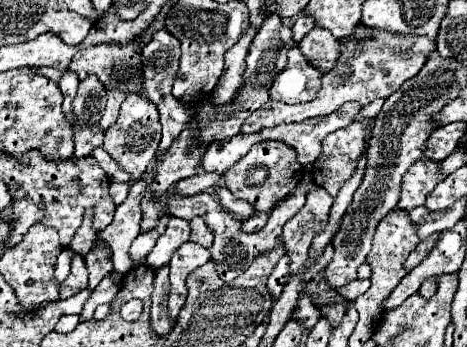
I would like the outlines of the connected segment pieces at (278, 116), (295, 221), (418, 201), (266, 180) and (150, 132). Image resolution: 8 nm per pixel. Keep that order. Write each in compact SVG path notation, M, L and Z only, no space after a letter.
M366 27L374 39L370 43L350 43L350 37L340 41L340 59L336 65L322 75L322 87L318 91L318 97L310 103L300 105L286 105L278 101L268 101L258 111L254 111L242 125L242 133L256 133L264 127L274 127L278 123L296 123L318 115L328 115L336 109L340 109L348 101L358 101L360 105L366 105L378 97L390 97L394 91L400 89L400 85L414 77L422 65L428 61L428 57L436 51L436 43L432 39L414 37L414 35L398 35L386 29L378 27Z
M316 187L314 191L308 193L306 205L290 221L286 221L284 231L282 231L282 241L284 241L284 247L286 247L286 255L290 257L290 267L288 267L288 275L290 277L302 275L302 281L308 283L308 281L314 279L316 273L320 273L330 263L330 259L334 255L332 243L328 243L326 251L322 251L322 255L318 255L318 259L314 259L312 263L310 263L310 243L312 243L314 235L318 235L318 231L324 231L324 227L326 227L326 223L330 219L330 207L332 207L332 203L334 203L334 199L326 193L326 189Z
M422 159L414 163L404 179L402 179L402 195L398 201L400 209L414 209L418 205L424 205L426 195L440 183L444 175L438 173L438 163L430 159Z
M262 141L254 145L250 153L246 153L238 163L234 163L224 173L224 185L232 191L232 195L248 201L256 211L270 211L282 197L292 193L300 179L302 165L298 163L294 149L278 141Z
M128 95L126 101L122 103L122 109L120 109L120 117L118 121L114 123L114 127L110 127L106 133L104 133L104 149L106 153L118 163L122 165L124 171L128 171L132 175L132 179L128 183L110 183L110 197L116 205L120 205L132 183L138 181L142 177L142 173L146 171L148 163L154 159L156 155L156 149L160 145L160 121L158 121L158 109L154 107L154 103L150 103L150 99L146 97L140 97L140 95Z

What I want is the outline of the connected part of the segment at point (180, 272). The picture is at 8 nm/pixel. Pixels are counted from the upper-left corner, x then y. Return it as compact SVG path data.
M184 243L182 247L176 249L176 253L170 259L170 297L168 297L168 315L172 321L176 321L180 307L186 301L188 289L186 289L186 277L192 273L196 267L204 265L210 261L210 251L204 249L198 243Z

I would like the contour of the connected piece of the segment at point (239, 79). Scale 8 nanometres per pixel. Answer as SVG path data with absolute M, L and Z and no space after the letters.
M248 27L248 31L242 35L242 39L230 49L226 51L226 59L224 59L224 73L218 79L218 85L212 91L212 103L214 105L226 105L230 103L230 99L234 99L234 95L238 95L238 91L244 87L244 71L246 71L246 55L250 49L250 43L256 35L256 27Z

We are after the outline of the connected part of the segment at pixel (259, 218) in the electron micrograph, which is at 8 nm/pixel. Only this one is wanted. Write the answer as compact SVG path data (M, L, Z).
M256 213L254 217L248 217L242 221L242 231L246 231L246 233L260 231L266 225L266 221L268 221L266 213Z

